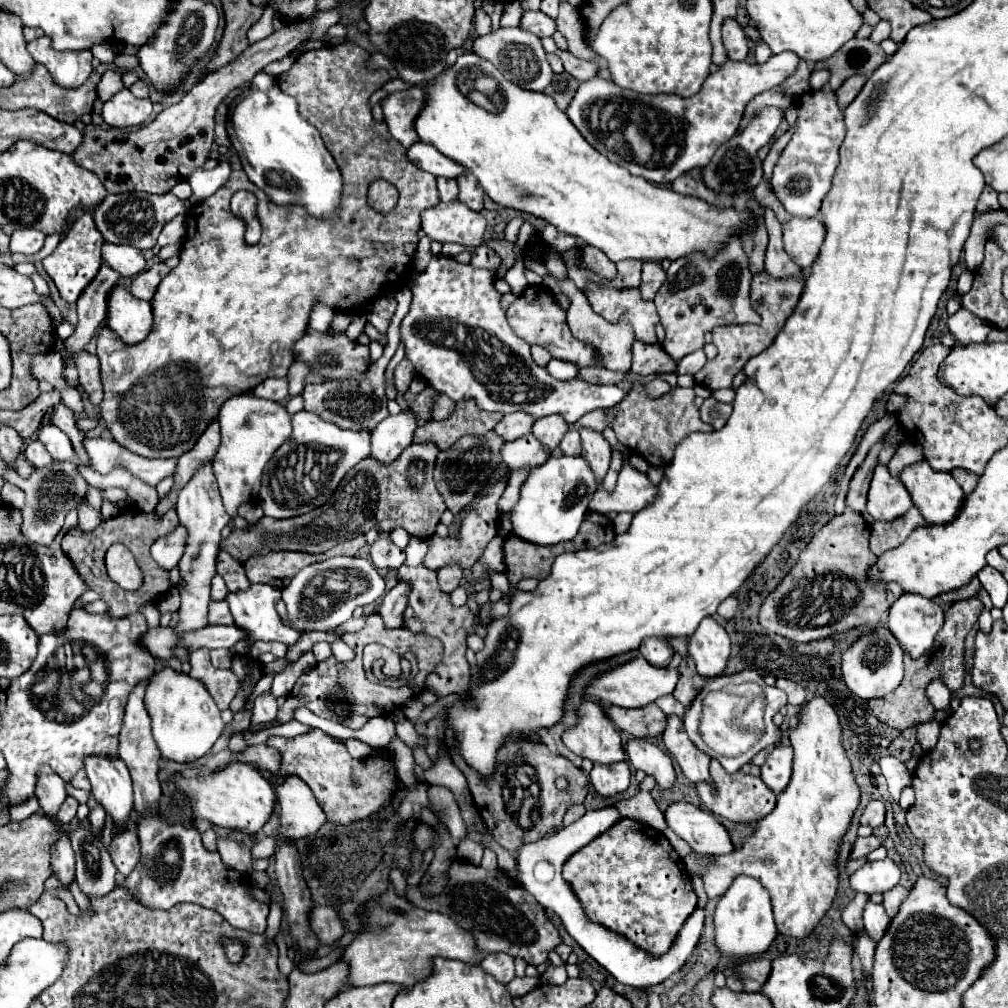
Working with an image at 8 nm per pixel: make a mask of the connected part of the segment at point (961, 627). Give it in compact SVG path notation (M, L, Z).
M968 599L968 601L958 601L954 603L950 609L944 611L944 625L936 635L934 647L924 653L920 659L912 659L908 653L904 653L904 665L906 665L906 675L902 679L902 683L888 695L880 697L880 699L870 699L868 707L874 713L874 717L878 717L882 723L886 723L892 729L904 731L908 727L916 727L920 723L928 723L934 719L936 709L932 707L932 703L926 697L926 687L930 681L940 679L944 681L944 685L948 685L950 691L958 691L964 685L964 641L968 631L974 627L974 623L978 621L978 615L982 613L984 605L980 599Z

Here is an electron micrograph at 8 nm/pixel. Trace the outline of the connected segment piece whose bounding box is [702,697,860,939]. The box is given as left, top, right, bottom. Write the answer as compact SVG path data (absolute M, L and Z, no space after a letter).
M814 697L802 707L798 721L800 721L798 727L790 731L790 741L794 747L792 779L788 787L782 793L778 793L774 811L766 819L758 821L754 835L750 835L740 849L736 849L730 855L710 855L710 863L702 869L702 881L708 899L716 899L726 893L726 889L740 873L758 879L772 897L778 931L788 937L804 939L814 931L814 927L826 915L836 897L838 849L852 823L854 811L860 805L860 787L854 781L852 765L842 747L840 721L830 703L824 697Z

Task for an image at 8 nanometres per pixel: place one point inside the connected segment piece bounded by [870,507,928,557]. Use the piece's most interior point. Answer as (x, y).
(886, 535)

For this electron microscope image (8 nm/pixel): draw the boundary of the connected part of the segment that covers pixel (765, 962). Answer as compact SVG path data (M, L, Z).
M758 957L758 959L752 959L748 963L742 963L740 975L742 975L744 989L748 993L760 993L762 985L770 977L770 971L772 971L772 961L766 957Z

